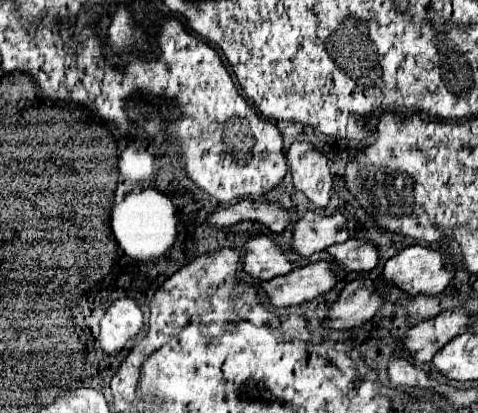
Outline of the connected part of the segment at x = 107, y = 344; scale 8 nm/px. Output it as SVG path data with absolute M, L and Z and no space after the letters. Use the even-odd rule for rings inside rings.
M118 298L106 308L100 320L100 346L104 352L116 352L142 330L142 310L132 298Z

